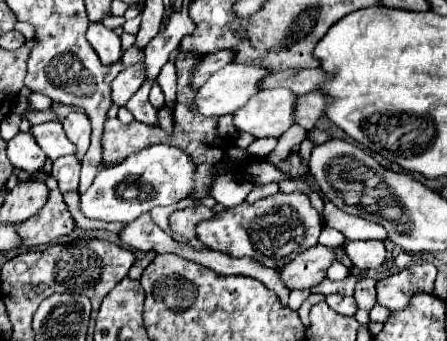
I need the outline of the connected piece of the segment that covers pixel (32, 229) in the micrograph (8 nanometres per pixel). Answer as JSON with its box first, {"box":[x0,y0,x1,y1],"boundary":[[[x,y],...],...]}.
{"box":[16,189,76,249],"boundary":[[[54,189],[50,191],[46,205],[34,217],[30,217],[30,221],[18,225],[16,233],[22,241],[20,249],[28,249],[28,247],[52,243],[54,239],[74,231],[74,227],[76,223],[66,203],[62,201],[62,193]]]}

